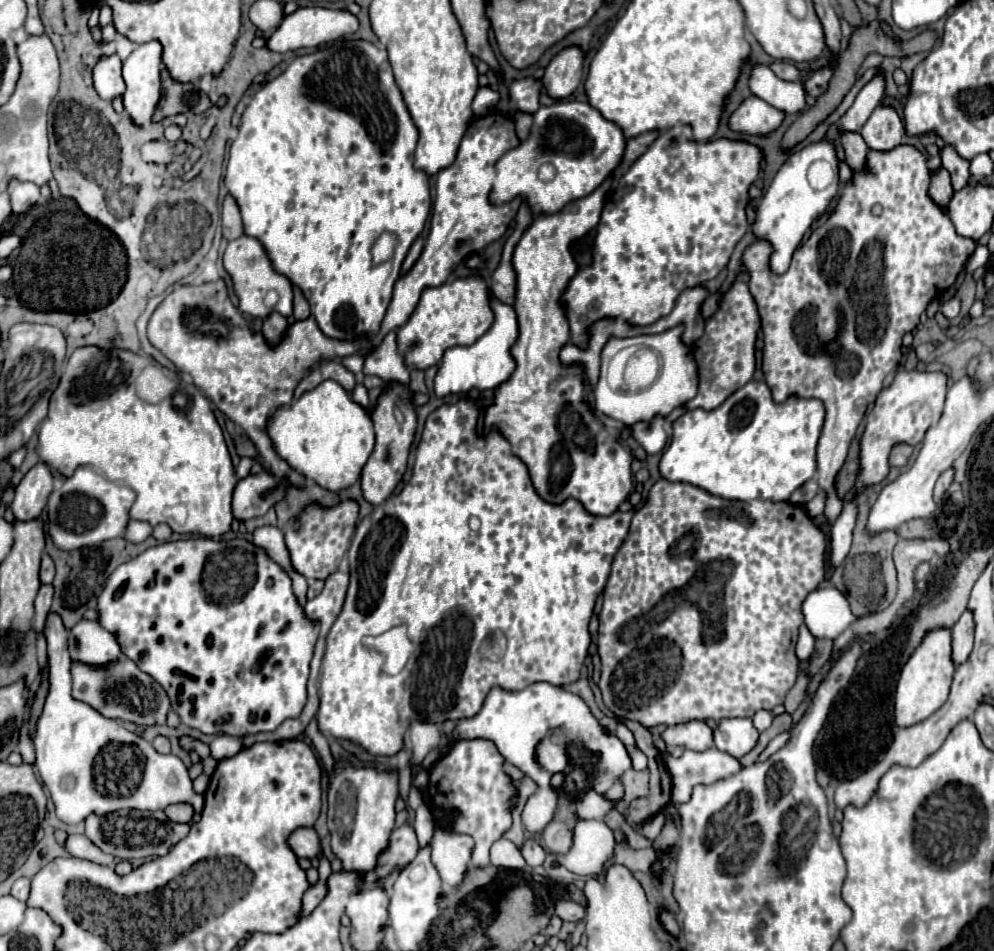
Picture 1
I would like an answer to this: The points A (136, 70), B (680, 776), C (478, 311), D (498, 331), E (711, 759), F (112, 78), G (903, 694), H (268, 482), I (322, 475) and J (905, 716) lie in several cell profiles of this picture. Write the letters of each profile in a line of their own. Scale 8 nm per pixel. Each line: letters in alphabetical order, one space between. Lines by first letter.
A
B E
C
D
F
G J
H
I

